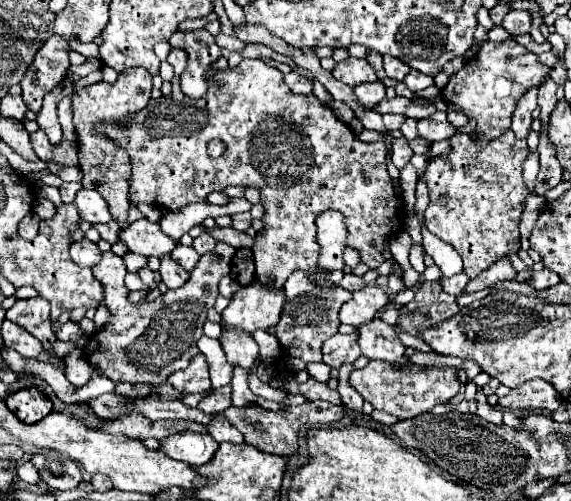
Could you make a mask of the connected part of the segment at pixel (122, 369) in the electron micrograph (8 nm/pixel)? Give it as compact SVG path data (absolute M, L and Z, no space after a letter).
M218 242L214 252L208 252L198 260L196 268L192 270L190 280L182 288L168 290L168 294L162 294L160 300L138 302L138 304L128 302L128 288L124 286L124 276L127 274L124 260L120 256L116 256L114 252L104 252L100 264L94 266L92 272L94 272L94 278L100 280L100 284L104 288L104 304L112 316L110 316L108 326L90 338L90 344L88 344L90 348L86 348L86 358L88 358L90 366L100 370L102 374L106 374L114 384L152 384L152 386L166 382L166 378L172 372L186 368L190 364L190 358L194 358L198 354L196 340L202 336L206 312L208 312L208 308L214 306L214 300L218 296L218 282L222 276L226 276L230 272L230 260L232 260L234 252L236 252L236 248L232 248L230 244Z

